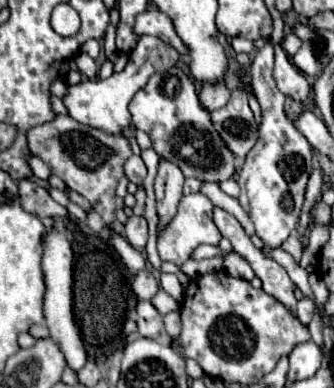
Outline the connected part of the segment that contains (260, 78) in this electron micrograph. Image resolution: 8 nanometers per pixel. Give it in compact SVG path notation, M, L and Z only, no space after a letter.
M267 43L253 57L253 65L249 69L253 77L253 89L257 101L263 109L263 121L259 125L259 139L249 151L237 180L240 186L238 201L251 217L257 235L269 245L279 247L289 233L297 227L303 195L307 187L307 179L311 173L311 145L309 141L293 127L283 111L285 95L275 85L273 79L273 45Z

